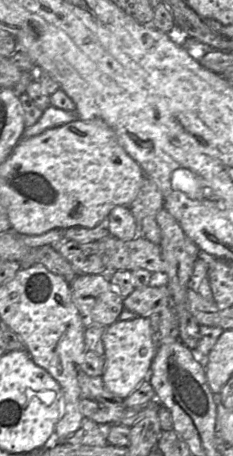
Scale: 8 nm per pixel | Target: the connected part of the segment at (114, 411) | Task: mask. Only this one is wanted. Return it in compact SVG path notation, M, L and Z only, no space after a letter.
M79 369L80 410L99 425L119 424L125 409L124 399L106 387L101 376L89 376Z

